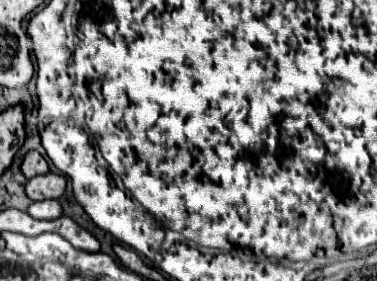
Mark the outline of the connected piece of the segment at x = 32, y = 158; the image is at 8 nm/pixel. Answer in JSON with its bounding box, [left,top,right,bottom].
[21,150,49,178]

